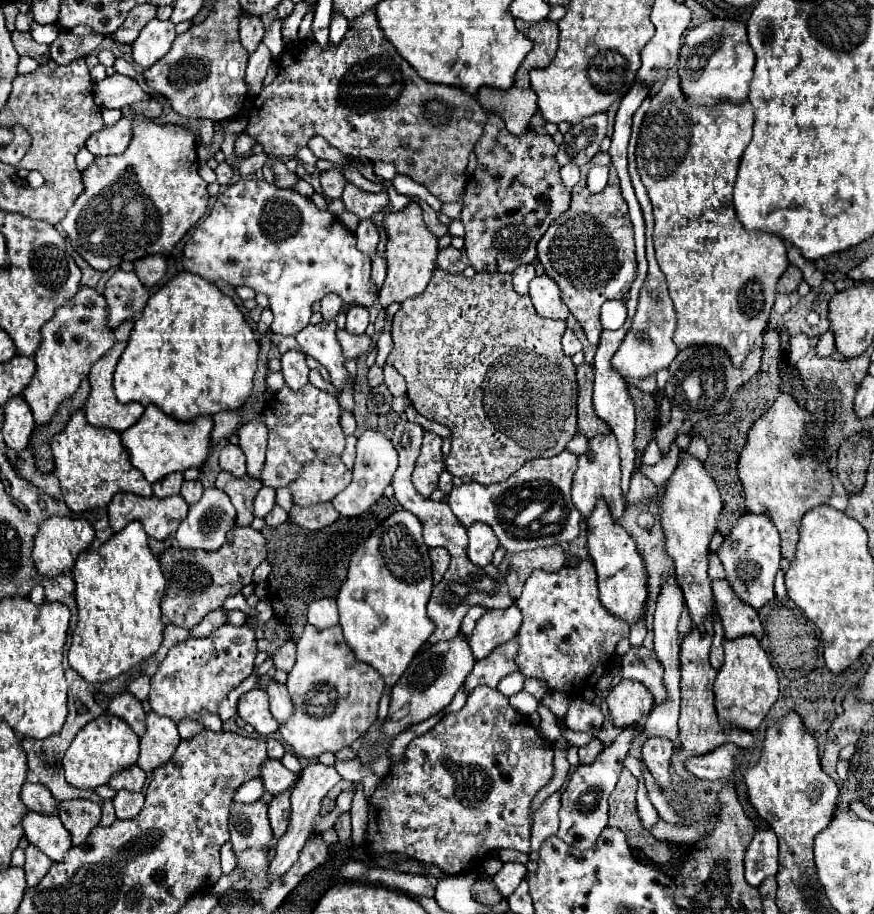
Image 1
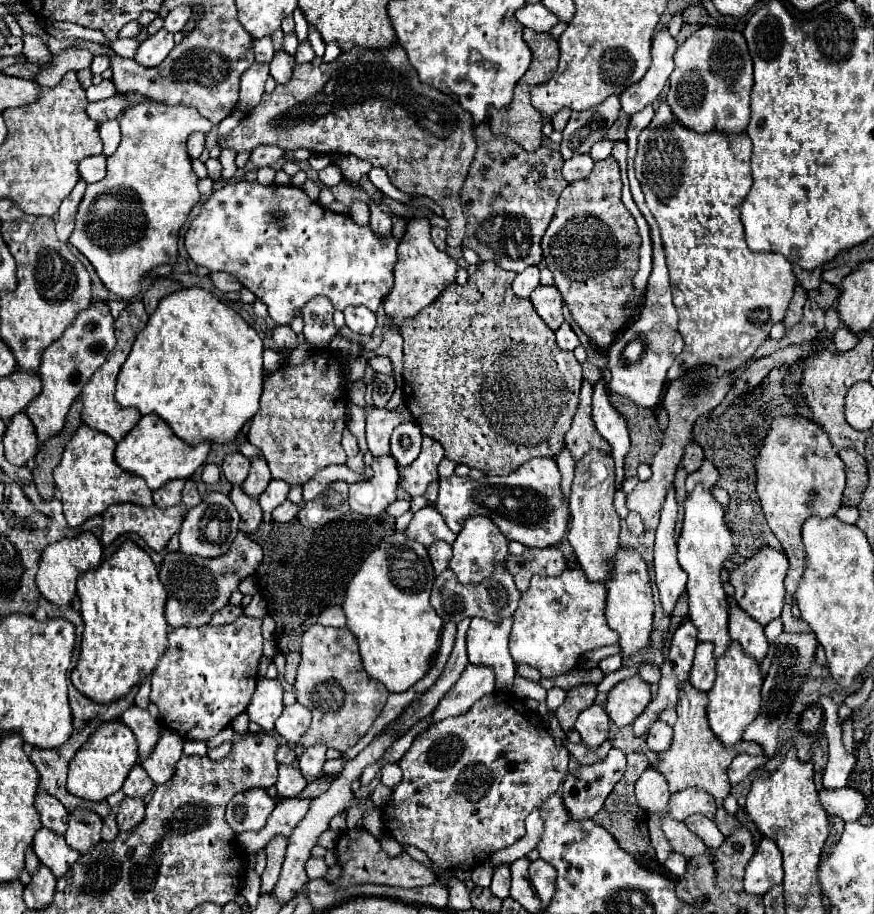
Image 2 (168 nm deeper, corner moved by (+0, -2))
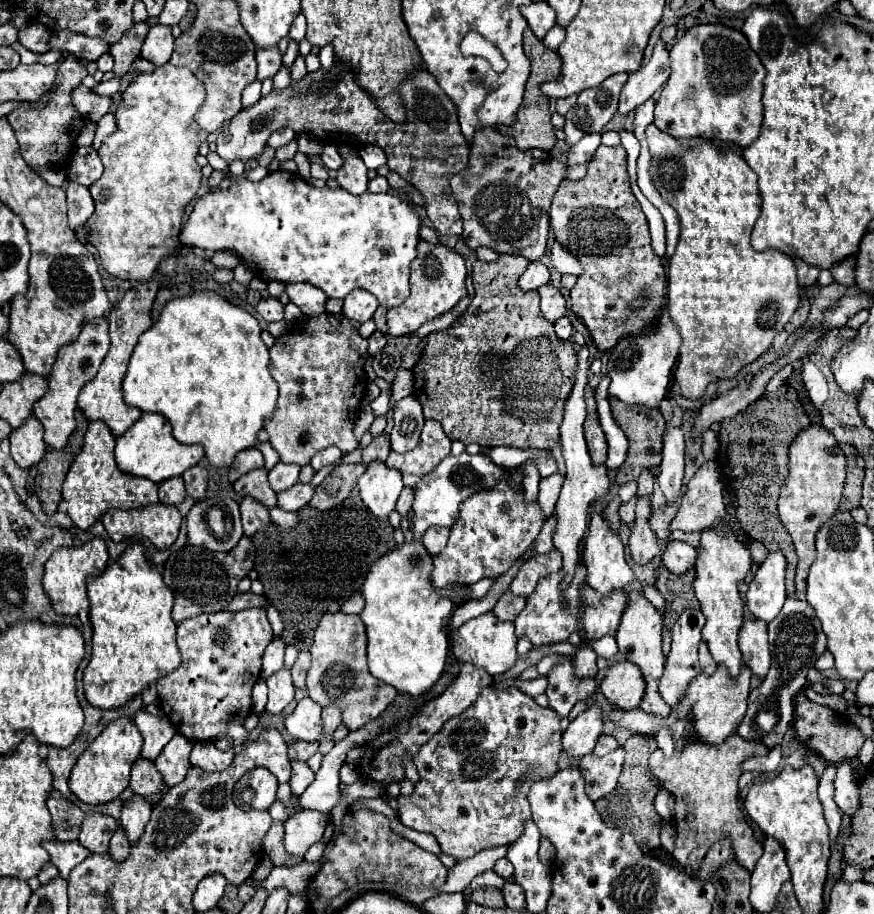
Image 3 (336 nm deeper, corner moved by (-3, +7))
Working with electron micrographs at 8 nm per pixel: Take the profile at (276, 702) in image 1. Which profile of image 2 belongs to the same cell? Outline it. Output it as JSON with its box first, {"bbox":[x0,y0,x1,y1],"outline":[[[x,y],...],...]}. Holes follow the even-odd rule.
{"bbox":[275,703,311,745],"outline":[[[293,703],[283,707],[283,713],[275,721],[275,731],[287,743],[295,745],[299,737],[309,729],[309,721],[311,721],[311,713],[301,703]]]}

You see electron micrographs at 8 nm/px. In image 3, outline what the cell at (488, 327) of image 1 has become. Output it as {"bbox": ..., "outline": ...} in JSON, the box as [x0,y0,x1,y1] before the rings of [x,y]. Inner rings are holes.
{"bbox":[414,254,576,450],"outline":[[[504,254],[496,262],[476,260],[472,264],[476,294],[470,308],[458,326],[430,334],[428,346],[414,366],[414,396],[424,408],[424,418],[438,420],[450,440],[464,444],[476,442],[480,446],[514,446],[522,450],[552,450],[560,440],[562,406],[574,384],[576,352],[570,342],[558,340],[554,326],[540,316],[538,292],[522,292],[518,288],[518,278],[528,264],[528,258],[516,254]]]}

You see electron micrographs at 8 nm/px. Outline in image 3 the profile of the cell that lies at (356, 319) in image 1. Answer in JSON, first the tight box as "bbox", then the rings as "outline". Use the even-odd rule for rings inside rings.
{"bbox":[342,290,378,322],"outline":[[[354,290],[352,294],[348,294],[344,298],[344,306],[342,306],[342,314],[350,320],[356,322],[366,322],[374,316],[378,308],[378,302],[372,294],[364,292],[364,290]]]}

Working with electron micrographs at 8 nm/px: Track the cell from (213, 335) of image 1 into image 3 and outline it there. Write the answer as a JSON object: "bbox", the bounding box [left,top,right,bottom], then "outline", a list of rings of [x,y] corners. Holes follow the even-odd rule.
{"bbox":[124,292,278,470],"outline":[[[194,292],[184,298],[170,300],[162,314],[146,334],[128,364],[124,378],[124,402],[142,412],[160,412],[172,424],[172,436],[182,444],[202,444],[208,464],[216,470],[228,468],[236,454],[260,444],[258,432],[274,414],[278,386],[268,372],[268,348],[260,338],[258,320],[246,310],[230,304],[216,292]]]}

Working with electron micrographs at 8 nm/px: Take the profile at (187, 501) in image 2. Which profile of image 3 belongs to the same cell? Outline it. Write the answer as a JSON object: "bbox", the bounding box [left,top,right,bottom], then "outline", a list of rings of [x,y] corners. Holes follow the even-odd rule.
{"bbox":[182,466,208,500],"outline":[[[192,466],[190,470],[186,470],[182,474],[184,482],[186,482],[186,492],[190,498],[194,500],[202,500],[204,492],[206,492],[206,478],[208,478],[208,470],[202,466]]]}

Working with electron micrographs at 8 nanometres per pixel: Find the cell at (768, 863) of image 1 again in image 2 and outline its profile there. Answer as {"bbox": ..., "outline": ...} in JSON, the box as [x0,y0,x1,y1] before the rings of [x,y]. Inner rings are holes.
{"bbox":[745,839,781,895],"outline":[[[763,839],[745,869],[745,891],[753,895],[765,895],[773,885],[781,881],[781,851],[773,839]]]}

